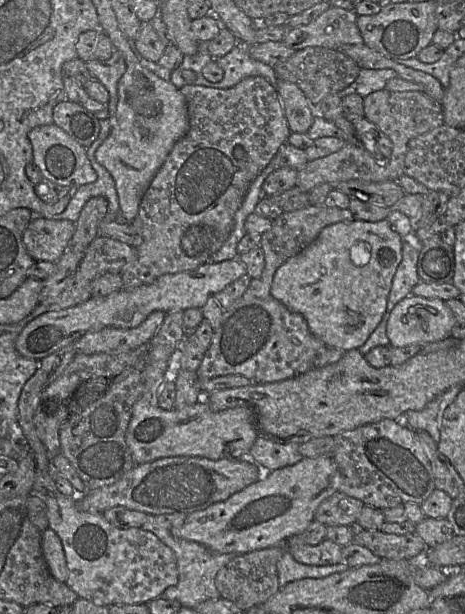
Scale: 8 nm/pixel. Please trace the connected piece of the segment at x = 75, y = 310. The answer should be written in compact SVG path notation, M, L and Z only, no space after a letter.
M238 258L222 262L207 262L197 269L160 276L151 284L133 289L121 289L104 297L91 297L84 303L66 309L49 311L30 321L18 334L16 350L24 357L41 360L59 349L73 344L90 331L105 327L133 328L152 312L201 309L205 302L227 285L246 274L246 266Z

